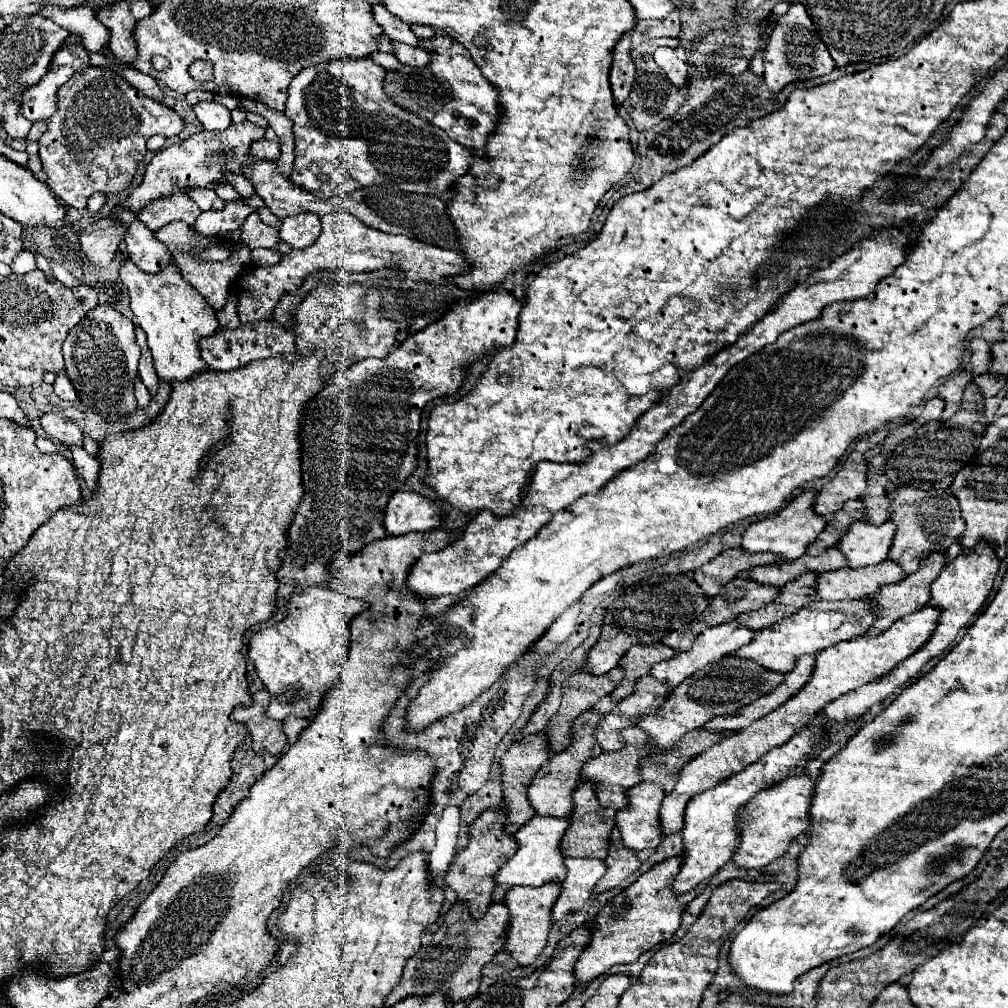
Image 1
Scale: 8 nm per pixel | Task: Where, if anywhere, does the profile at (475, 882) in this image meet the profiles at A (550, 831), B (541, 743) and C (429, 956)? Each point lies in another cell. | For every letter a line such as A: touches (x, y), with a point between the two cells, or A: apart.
A: touches (508, 860)
B: touches (505, 821)
C: touches (469, 909)

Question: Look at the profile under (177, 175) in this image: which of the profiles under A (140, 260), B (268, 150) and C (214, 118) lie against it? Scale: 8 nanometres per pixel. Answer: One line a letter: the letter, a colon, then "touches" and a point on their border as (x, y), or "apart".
A: touches (127, 210)
B: touches (251, 145)
C: touches (217, 130)

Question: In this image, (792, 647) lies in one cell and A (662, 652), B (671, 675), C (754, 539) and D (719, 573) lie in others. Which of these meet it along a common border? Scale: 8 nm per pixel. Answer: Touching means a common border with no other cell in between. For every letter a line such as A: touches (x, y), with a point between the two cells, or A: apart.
A: apart
B: touches (747, 643)
C: apart
D: apart

